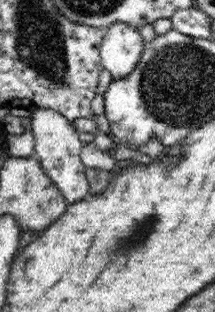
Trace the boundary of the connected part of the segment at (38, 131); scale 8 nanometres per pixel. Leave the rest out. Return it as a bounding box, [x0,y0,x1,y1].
[29,108,89,204]

